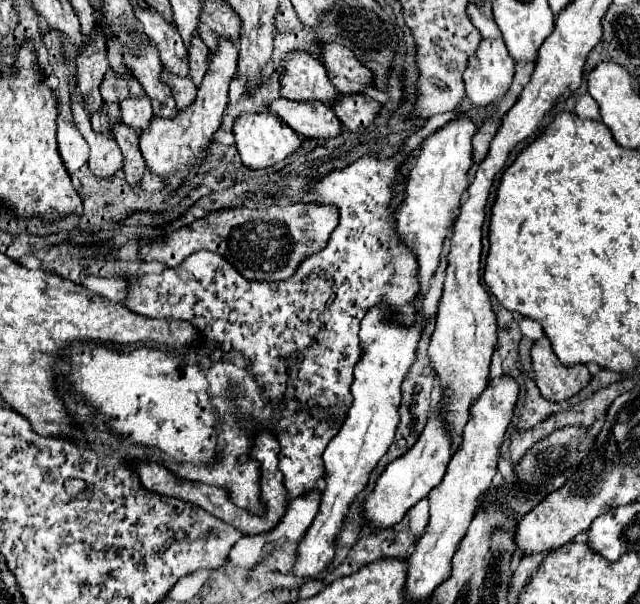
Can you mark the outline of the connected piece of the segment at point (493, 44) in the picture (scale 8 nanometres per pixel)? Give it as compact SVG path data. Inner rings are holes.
M481 40L479 50L469 60L463 74L467 98L475 108L491 106L497 98L509 92L513 82L515 62L503 40Z

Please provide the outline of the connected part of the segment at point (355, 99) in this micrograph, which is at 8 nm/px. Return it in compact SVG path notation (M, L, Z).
M367 94L341 96L333 106L333 112L339 116L343 126L349 128L351 132L361 132L369 128L379 116L379 110L381 104Z

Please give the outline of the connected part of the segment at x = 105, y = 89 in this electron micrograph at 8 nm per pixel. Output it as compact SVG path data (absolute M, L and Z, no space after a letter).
M111 70L105 74L103 84L100 86L100 93L103 96L103 102L111 104L111 102L121 102L125 98L131 96L129 86L139 86L139 81L135 78L119 78L115 76Z

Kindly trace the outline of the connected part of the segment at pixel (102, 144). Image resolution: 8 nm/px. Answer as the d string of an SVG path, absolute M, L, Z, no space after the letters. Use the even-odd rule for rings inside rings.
M73 96L71 108L73 108L73 122L77 124L77 128L81 130L83 138L87 140L87 144L91 148L89 162L87 162L91 174L97 176L97 178L117 176L117 172L123 170L123 156L121 156L121 150L119 150L117 142L111 136L97 134L91 128L89 114L85 112L83 102L77 96Z

